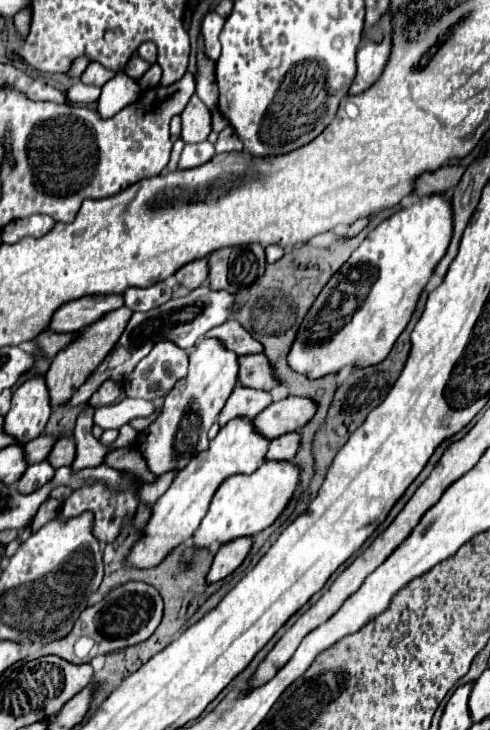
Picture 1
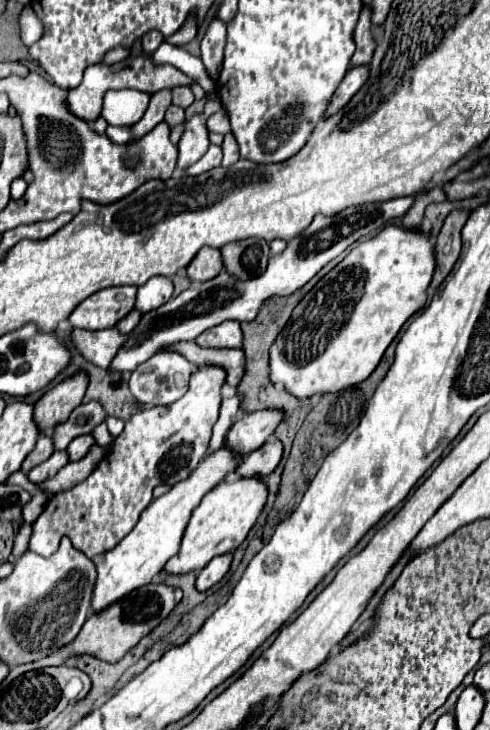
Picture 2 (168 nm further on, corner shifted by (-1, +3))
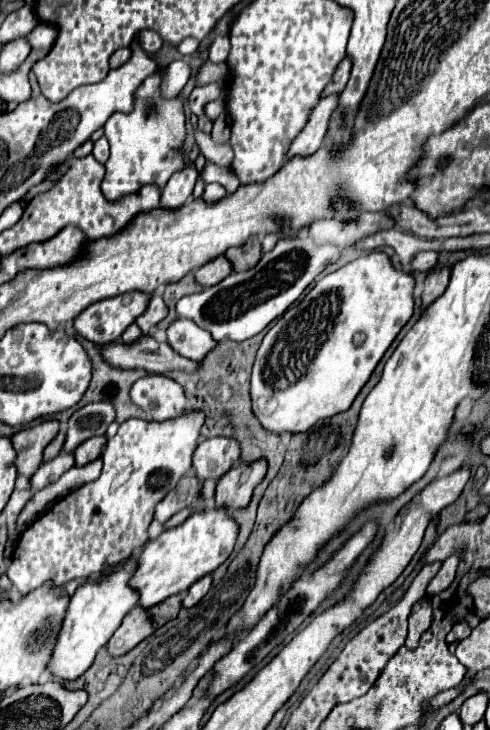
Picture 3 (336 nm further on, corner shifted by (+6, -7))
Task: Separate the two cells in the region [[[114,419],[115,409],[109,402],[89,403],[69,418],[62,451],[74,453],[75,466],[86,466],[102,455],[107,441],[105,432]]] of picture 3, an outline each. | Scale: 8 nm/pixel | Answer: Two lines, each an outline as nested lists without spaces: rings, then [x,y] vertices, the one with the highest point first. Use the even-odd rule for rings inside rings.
[[[95,402],[83,406],[66,422],[66,440],[62,451],[74,453],[79,444],[88,438],[105,435],[115,419],[115,409],[109,402]]]
[[[98,436],[88,438],[85,442],[79,444],[76,450],[74,450],[75,466],[83,467],[87,463],[96,460],[99,455],[102,455],[103,449],[106,444],[106,436]]]

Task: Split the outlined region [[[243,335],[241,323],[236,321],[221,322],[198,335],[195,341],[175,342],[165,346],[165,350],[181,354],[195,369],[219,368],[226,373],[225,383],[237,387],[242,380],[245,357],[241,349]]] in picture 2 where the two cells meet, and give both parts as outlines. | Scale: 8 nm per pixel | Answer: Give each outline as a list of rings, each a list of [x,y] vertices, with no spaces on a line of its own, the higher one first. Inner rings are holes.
[[[221,322],[219,326],[213,326],[198,335],[195,342],[204,348],[241,349],[243,342],[241,323]]]
[[[195,341],[175,342],[165,350],[181,354],[195,369],[219,368],[226,373],[225,383],[237,387],[242,380],[245,357],[242,349],[214,349],[198,346]]]

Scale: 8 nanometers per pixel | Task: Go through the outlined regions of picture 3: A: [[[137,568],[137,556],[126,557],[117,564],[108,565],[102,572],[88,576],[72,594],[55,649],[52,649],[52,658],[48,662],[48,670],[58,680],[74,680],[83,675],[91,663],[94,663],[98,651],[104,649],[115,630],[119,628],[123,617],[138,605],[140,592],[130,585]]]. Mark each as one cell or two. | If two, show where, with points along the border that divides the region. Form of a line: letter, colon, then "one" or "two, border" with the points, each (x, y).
A: one

